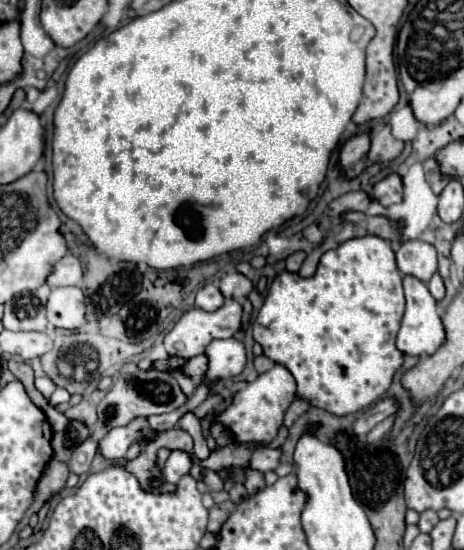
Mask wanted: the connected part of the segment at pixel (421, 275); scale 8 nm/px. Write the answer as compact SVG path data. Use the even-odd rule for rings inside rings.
M407 240L397 250L397 268L401 274L415 276L427 284L437 272L437 252L423 240Z

